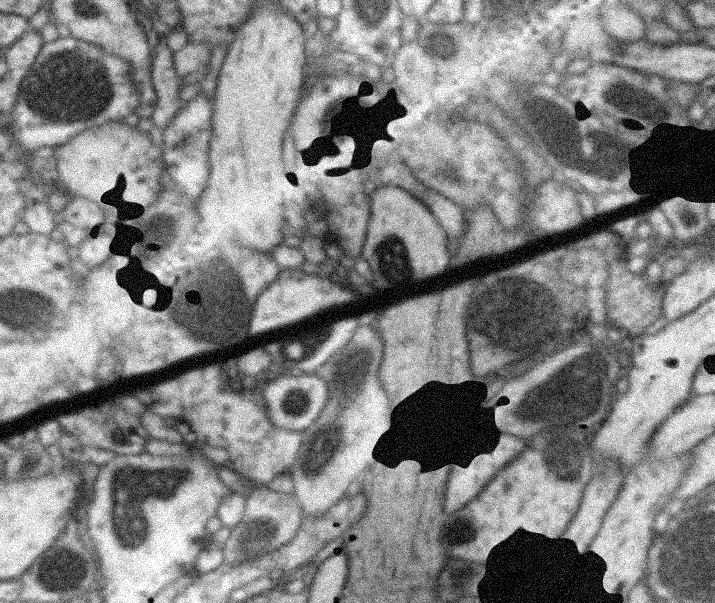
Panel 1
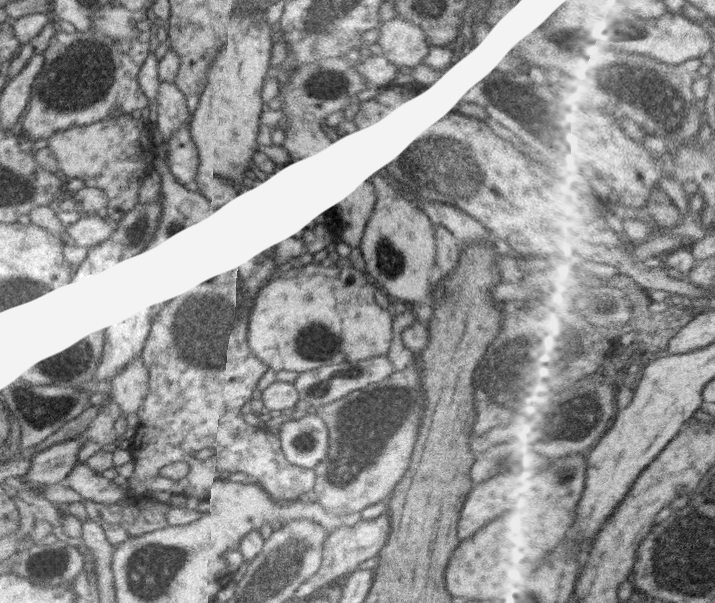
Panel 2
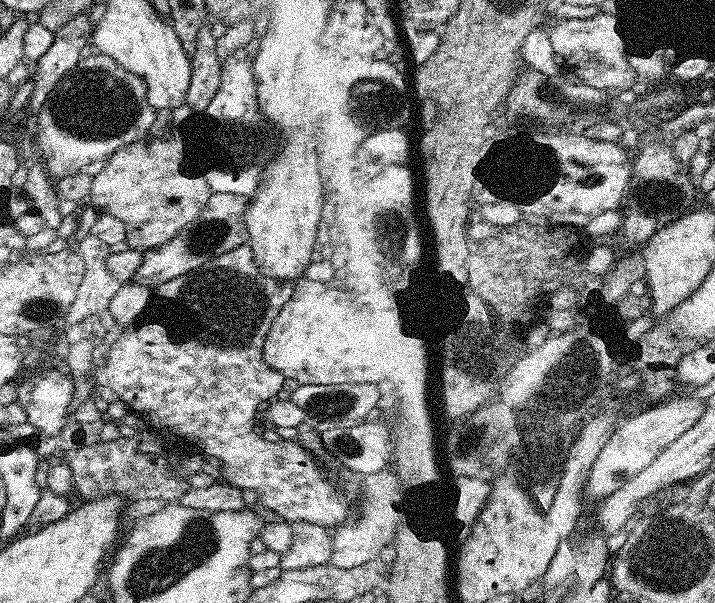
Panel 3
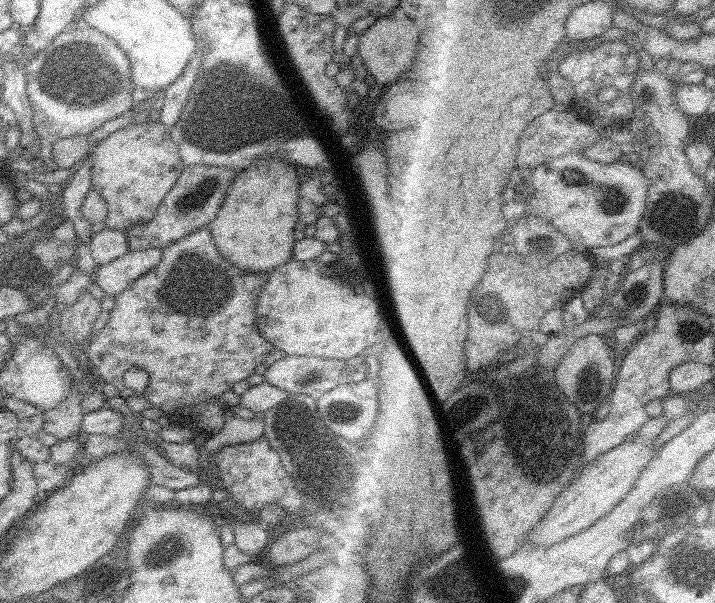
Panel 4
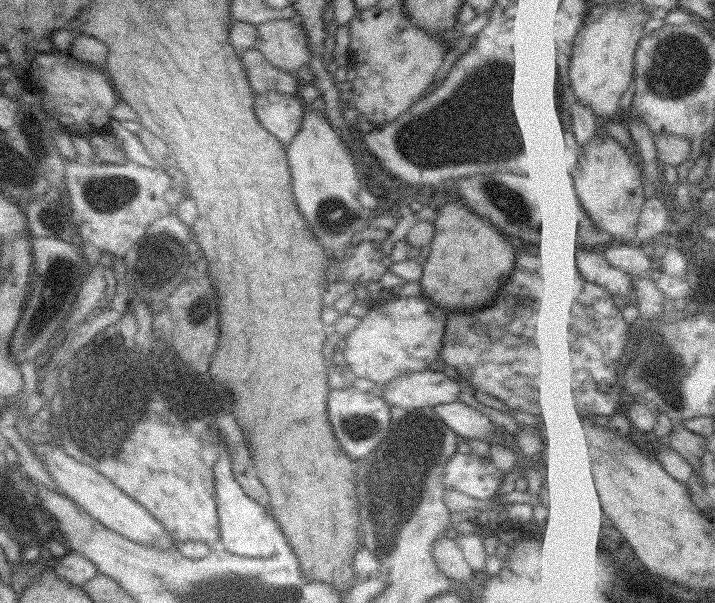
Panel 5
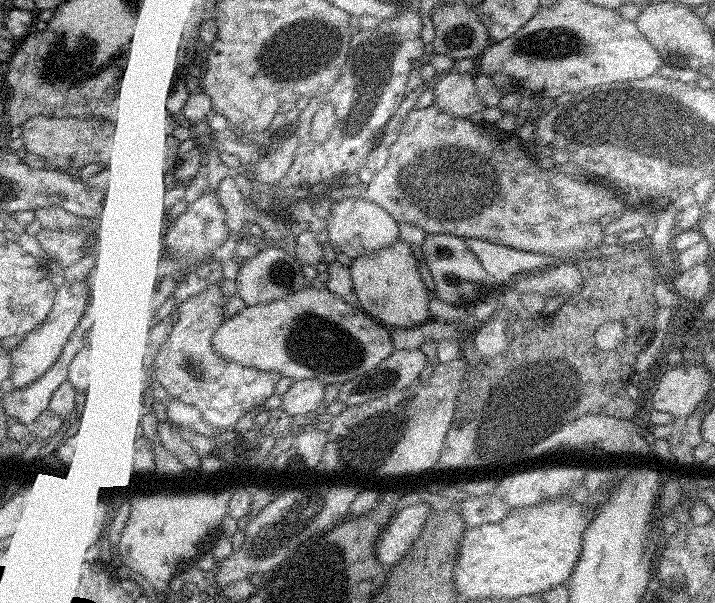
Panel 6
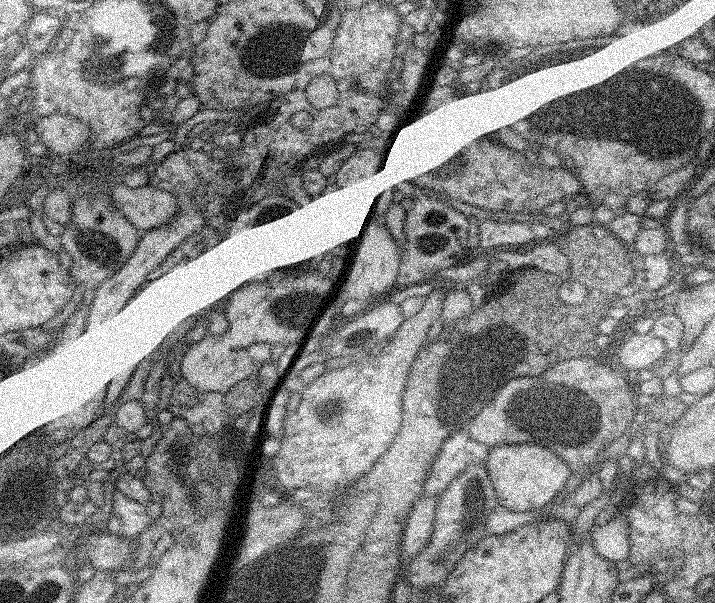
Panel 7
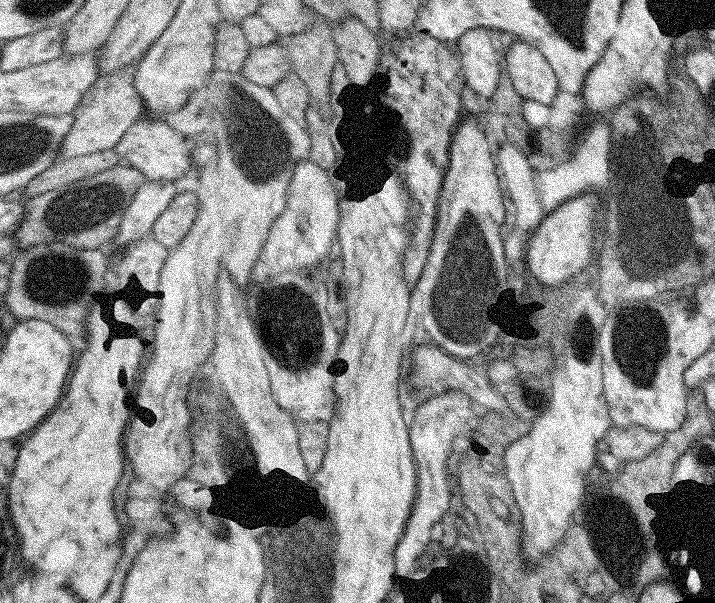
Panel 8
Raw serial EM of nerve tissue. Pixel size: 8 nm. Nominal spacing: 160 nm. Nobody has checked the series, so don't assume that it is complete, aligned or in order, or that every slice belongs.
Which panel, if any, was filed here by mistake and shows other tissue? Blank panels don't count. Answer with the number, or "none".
8

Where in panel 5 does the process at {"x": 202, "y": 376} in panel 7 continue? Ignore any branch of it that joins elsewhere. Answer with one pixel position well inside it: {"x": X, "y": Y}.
{"x": 385, "y": 345}

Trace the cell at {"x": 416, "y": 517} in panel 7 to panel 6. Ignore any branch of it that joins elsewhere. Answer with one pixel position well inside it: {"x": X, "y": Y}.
{"x": 399, "y": 536}

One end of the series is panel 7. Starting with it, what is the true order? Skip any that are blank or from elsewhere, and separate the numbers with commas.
7, 6, 2, 1, 3, 4, 5

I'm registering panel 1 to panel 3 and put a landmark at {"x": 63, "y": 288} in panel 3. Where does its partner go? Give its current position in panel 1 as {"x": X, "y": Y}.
{"x": 43, "y": 284}

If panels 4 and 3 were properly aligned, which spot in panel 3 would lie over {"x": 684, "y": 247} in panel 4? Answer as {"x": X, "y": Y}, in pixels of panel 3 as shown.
{"x": 670, "y": 219}

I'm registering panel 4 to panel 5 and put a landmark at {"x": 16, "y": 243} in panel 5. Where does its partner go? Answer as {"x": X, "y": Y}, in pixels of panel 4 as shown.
{"x": 681, "y": 276}

